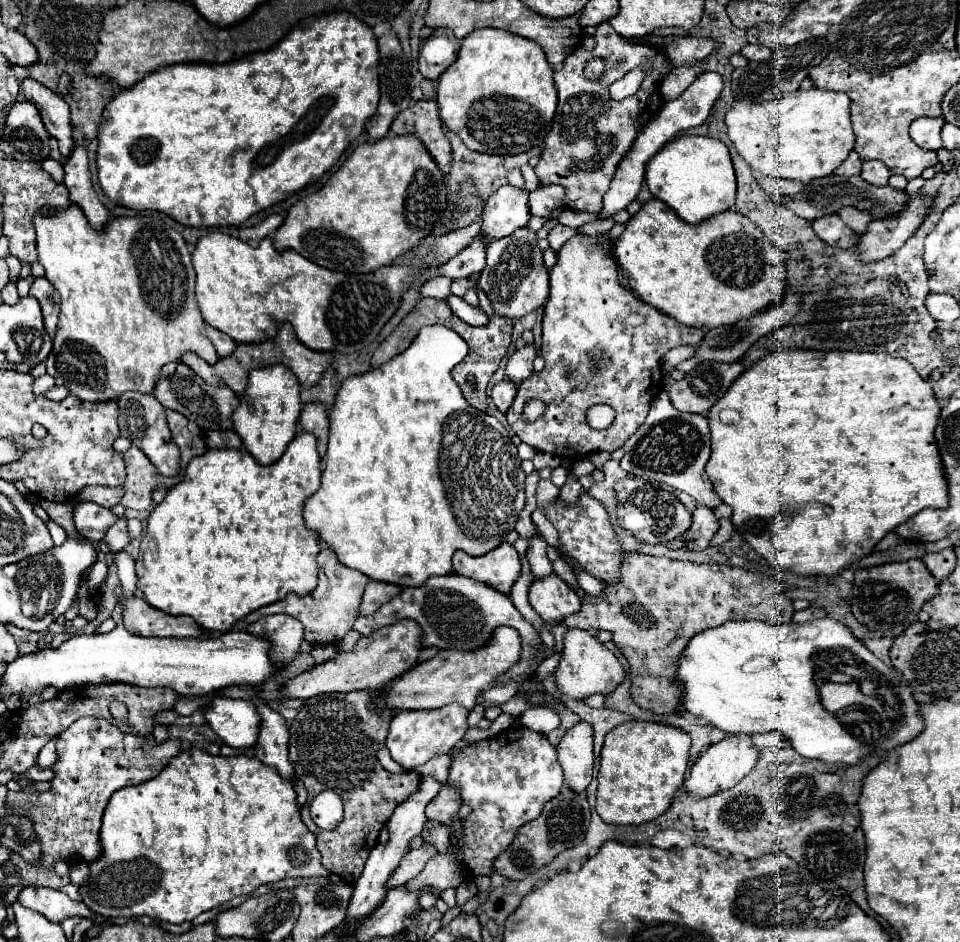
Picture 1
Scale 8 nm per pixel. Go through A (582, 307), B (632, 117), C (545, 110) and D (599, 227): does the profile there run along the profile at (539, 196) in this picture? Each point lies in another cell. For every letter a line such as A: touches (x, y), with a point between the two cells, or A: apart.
A: apart
B: touches (558, 184)
C: apart
D: apart

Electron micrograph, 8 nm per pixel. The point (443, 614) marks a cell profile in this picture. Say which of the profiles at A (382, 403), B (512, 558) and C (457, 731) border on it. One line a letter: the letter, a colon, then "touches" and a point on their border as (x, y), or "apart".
A: touches (427, 578)
B: touches (481, 582)
C: apart

